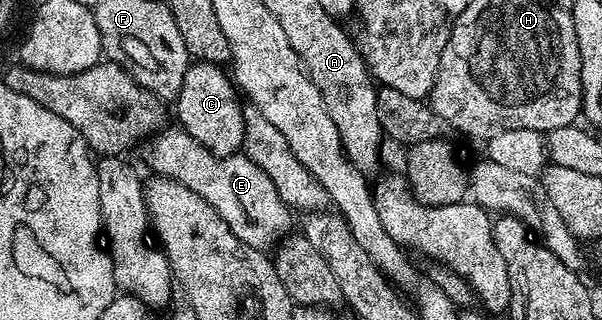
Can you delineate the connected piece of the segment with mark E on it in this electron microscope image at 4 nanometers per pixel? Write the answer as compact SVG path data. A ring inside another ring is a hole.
M169 130L158 131L144 144L144 147L146 146L145 159L149 162L154 176L174 179L179 185L199 193L199 197L206 199L219 213L219 217L223 217L223 221L227 221L231 233L235 233L235 237L239 237L239 241L251 245L256 251L268 252L270 248L290 234L289 215L291 216L291 208L281 200L275 185L271 185L271 179L267 177L267 173L263 173L263 169L259 169L259 165L255 165L255 161L251 161L244 153L220 159L218 155L211 153L203 145L199 145L199 141L195 141L195 137L191 137L185 131Z

